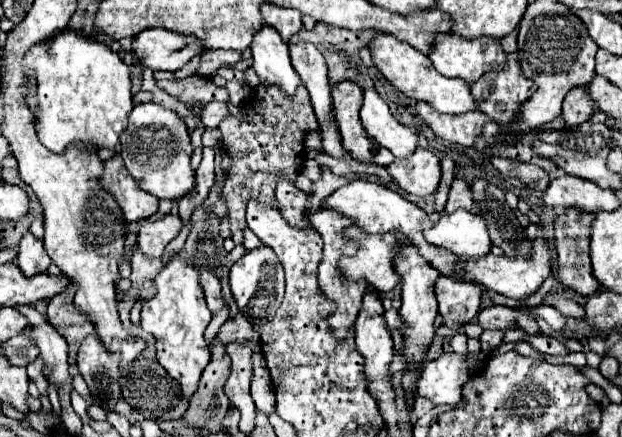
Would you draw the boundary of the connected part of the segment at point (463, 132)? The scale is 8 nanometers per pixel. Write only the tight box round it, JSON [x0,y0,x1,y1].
[418,102,490,146]

